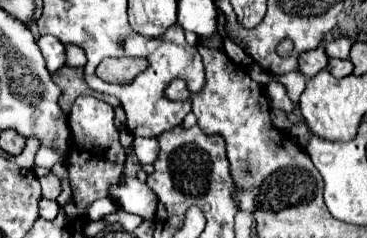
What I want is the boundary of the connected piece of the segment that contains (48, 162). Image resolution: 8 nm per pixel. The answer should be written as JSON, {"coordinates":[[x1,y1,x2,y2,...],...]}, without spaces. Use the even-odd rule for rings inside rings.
{"coordinates":[[41,147,35,155,35,167,45,167,45,169,51,169,53,163,61,161,59,153,55,153,53,149,47,149,47,147]]}

